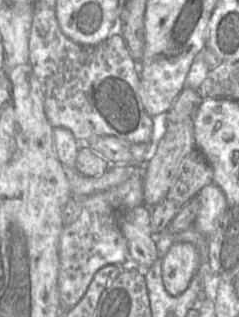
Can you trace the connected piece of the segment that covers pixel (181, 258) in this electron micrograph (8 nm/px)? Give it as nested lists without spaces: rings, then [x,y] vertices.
[[[173,243],[161,259],[162,281],[166,291],[178,296],[188,287],[200,264],[197,249],[191,243]]]

